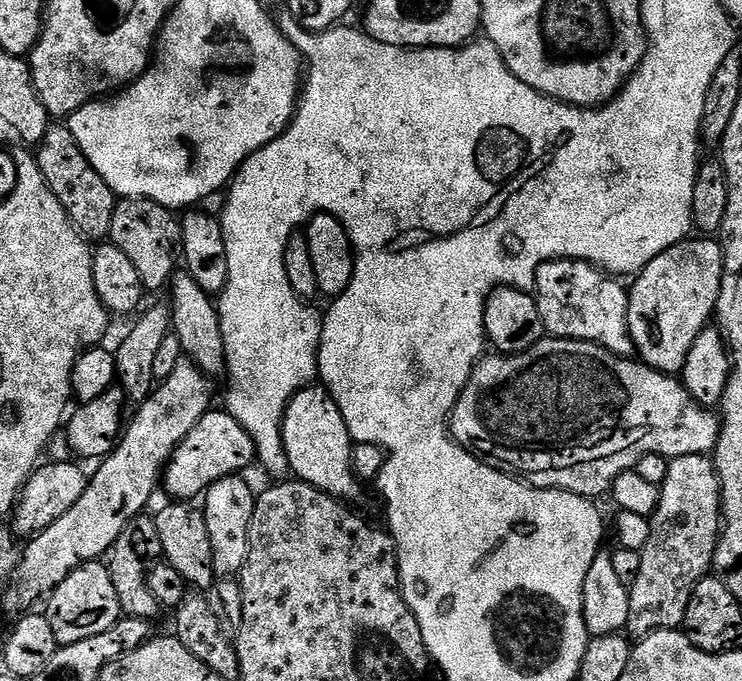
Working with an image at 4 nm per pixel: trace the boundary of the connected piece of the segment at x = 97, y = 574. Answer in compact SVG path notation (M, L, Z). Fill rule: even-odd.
M91 560L78 566L46 598L46 615L54 638L60 646L94 638L94 634L106 634L122 619L118 593L110 578L107 563Z

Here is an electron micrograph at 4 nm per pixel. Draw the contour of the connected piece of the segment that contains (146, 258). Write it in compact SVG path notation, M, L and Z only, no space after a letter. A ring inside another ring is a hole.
M121 199L114 210L108 236L111 244L118 246L118 250L122 250L126 258L130 258L141 285L149 293L158 291L163 284L165 287L171 281L178 268L181 250L180 222L169 209L153 200Z

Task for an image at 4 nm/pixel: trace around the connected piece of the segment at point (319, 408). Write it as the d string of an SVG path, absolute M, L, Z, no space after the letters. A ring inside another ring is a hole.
M309 386L294 394L294 398L286 406L282 422L282 442L291 475L295 479L345 502L353 502L352 500L359 498L362 484L352 472L354 441L327 388Z

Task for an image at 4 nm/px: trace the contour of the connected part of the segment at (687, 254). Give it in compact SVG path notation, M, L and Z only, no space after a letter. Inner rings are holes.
M689 238L670 246L631 281L628 333L635 355L654 370L683 373L694 338L709 327L722 286L722 250L712 238Z

